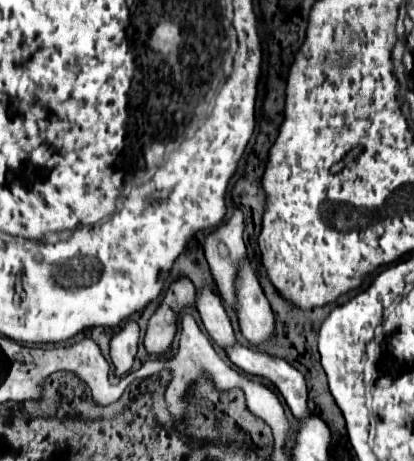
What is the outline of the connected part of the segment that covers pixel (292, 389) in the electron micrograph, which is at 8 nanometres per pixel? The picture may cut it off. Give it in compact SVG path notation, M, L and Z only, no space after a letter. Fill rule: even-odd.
M237 342L233 346L227 346L225 352L227 352L227 358L243 372L271 380L271 384L285 398L285 402L295 418L303 418L309 414L305 378L287 360L275 358L275 356L261 352L261 350L247 348Z

